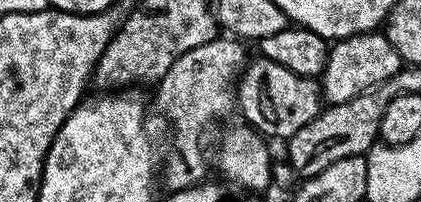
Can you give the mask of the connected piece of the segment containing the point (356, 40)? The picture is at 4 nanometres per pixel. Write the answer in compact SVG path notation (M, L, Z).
M384 33L352 35L336 40L329 48L325 71L319 77L321 93L326 104L342 103L359 97L359 93L370 91L380 83L392 79L403 66L401 54L387 41Z

